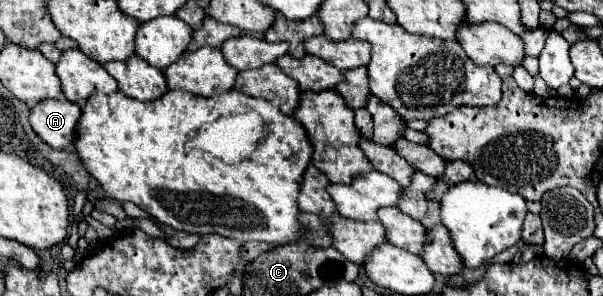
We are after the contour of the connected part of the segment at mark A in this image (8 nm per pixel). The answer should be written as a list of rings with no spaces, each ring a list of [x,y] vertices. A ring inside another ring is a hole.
[[[47,99],[31,109],[31,127],[53,149],[71,147],[77,139],[81,107],[67,99]]]

